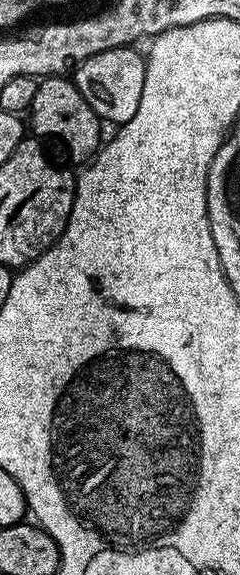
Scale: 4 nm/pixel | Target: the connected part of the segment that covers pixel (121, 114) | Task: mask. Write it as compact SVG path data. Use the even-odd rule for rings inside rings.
M127 46L108 50L104 54L96 54L79 64L73 73L74 85L84 94L88 106L103 122L111 120L114 126L121 126L136 114L136 106L140 106L140 94L144 90L144 74L146 73L146 56L134 52L133 47Z

